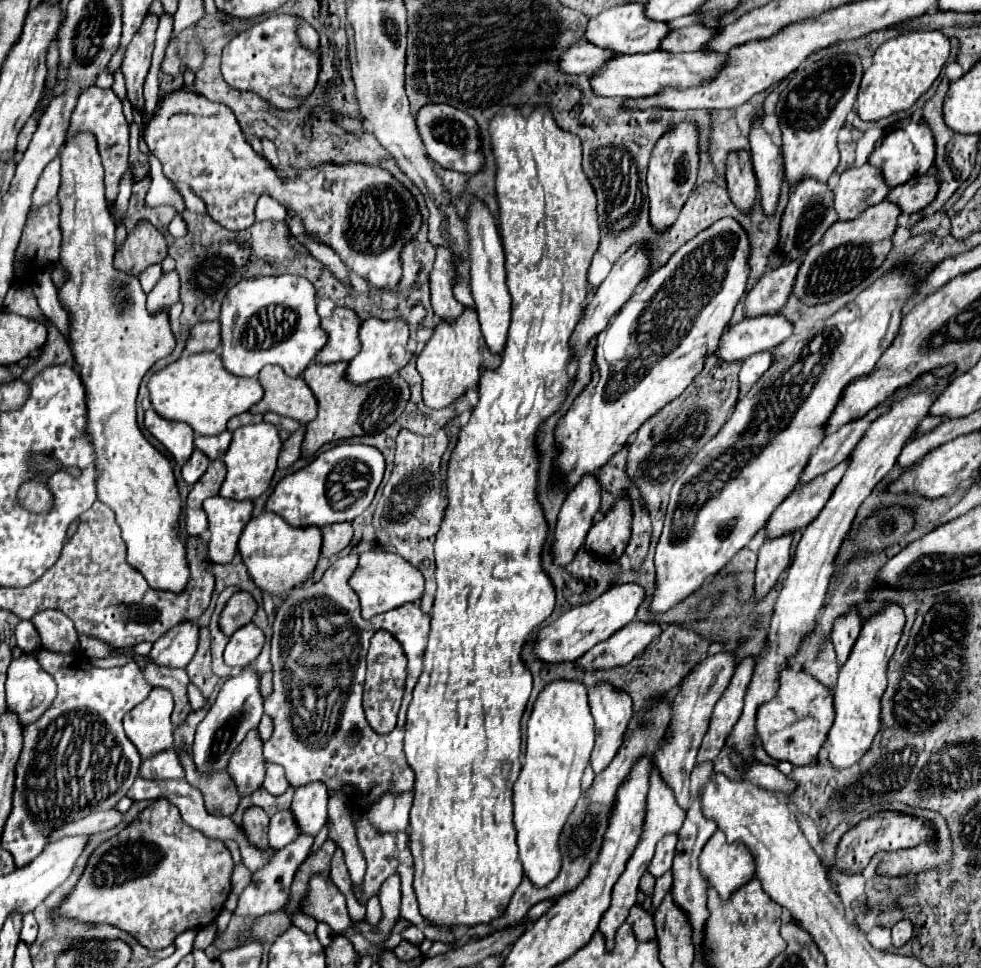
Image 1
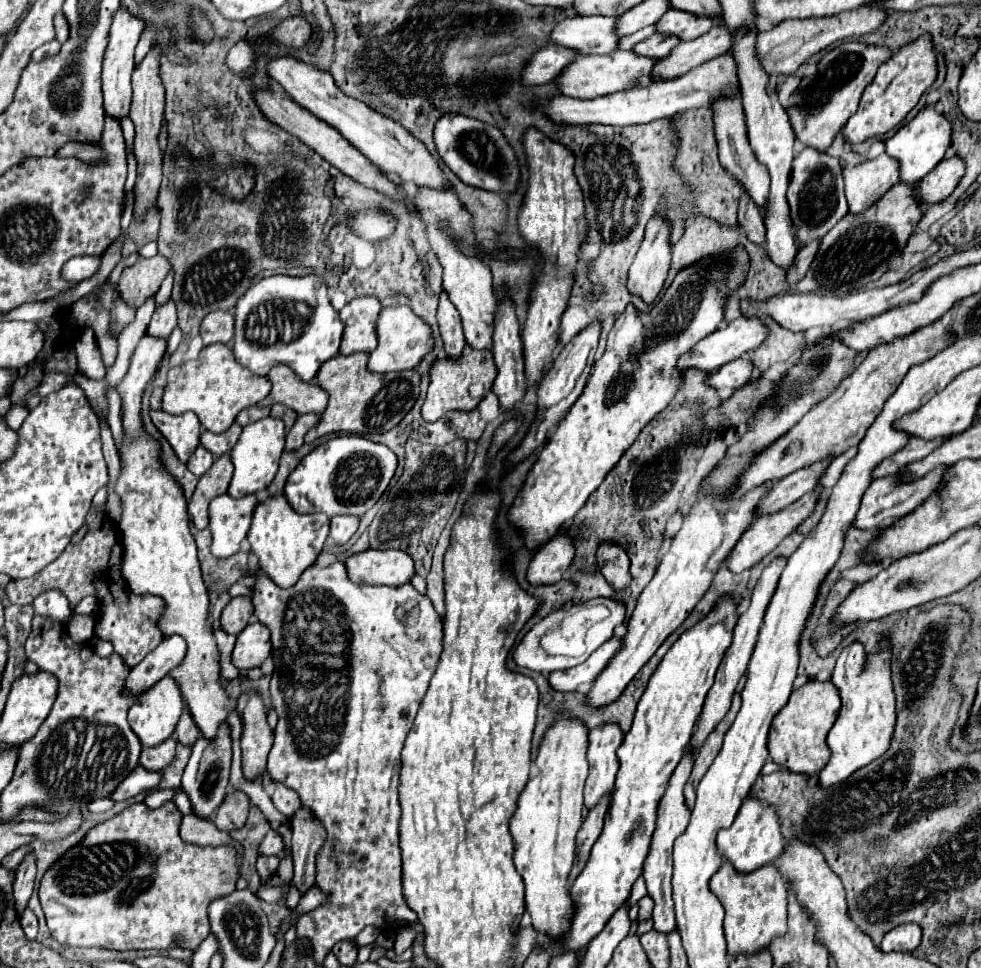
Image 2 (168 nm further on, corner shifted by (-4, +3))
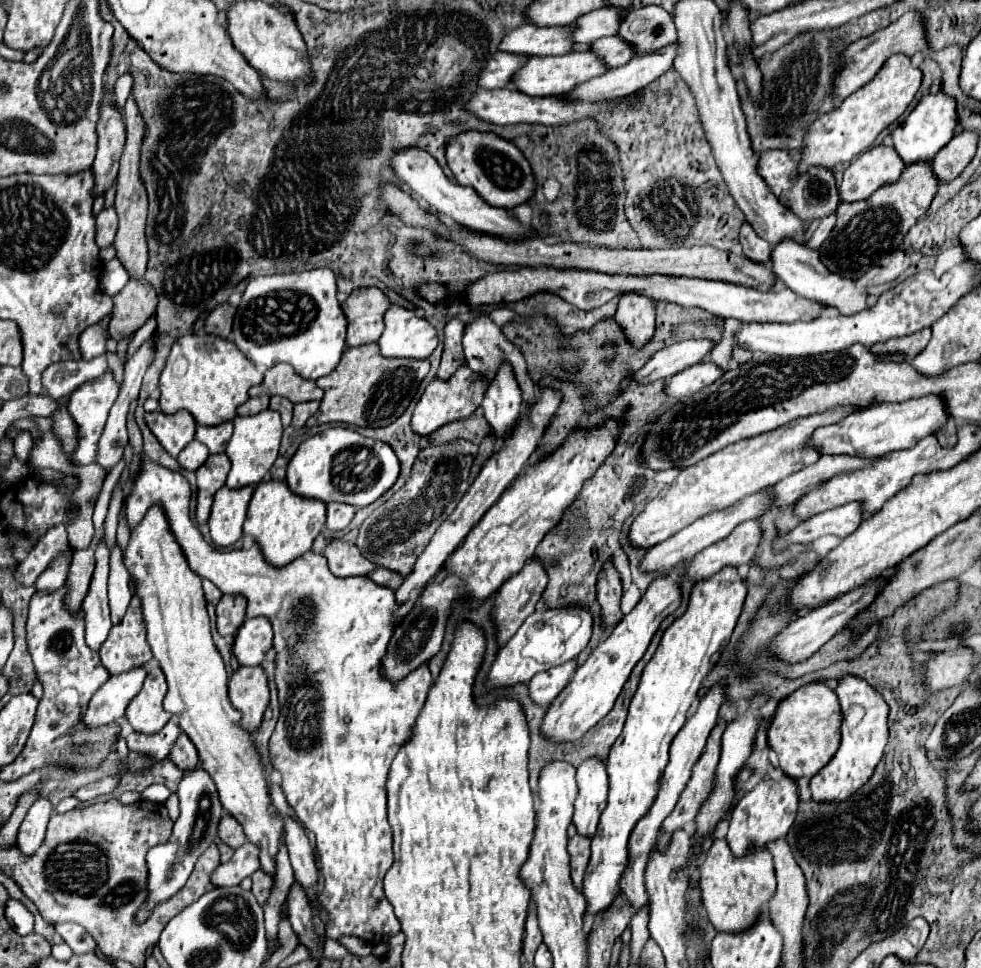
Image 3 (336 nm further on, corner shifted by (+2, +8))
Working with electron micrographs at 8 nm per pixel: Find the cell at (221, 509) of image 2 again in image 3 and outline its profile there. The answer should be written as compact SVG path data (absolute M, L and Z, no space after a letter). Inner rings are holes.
M222 486L212 504L212 512L208 518L210 536L216 546L232 546L242 536L242 524L246 520L248 502L252 498L254 486L230 490Z

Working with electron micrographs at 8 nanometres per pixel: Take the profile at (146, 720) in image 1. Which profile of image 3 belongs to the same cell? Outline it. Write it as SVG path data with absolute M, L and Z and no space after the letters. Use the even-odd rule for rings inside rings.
M152 666L148 670L142 690L138 692L138 696L130 700L126 708L126 720L130 722L134 732L156 734L168 724L170 714L162 708L164 696L166 696L166 678L162 676L162 670L158 666Z

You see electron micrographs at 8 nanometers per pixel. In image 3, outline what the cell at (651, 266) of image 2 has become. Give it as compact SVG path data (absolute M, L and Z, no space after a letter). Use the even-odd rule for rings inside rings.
M622 292L620 304L616 310L616 322L624 328L628 340L640 348L646 344L656 328L656 312L654 312L654 300L648 296L642 296L640 292Z

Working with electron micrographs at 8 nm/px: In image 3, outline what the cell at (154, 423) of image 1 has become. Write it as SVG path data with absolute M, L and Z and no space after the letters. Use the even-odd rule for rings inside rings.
M180 410L176 414L164 412L146 412L146 424L158 442L170 452L170 456L178 456L180 450L194 440L196 420L190 412Z

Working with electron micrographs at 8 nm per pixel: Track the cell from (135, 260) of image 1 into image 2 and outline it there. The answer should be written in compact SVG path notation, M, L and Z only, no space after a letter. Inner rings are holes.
M160 255L150 259L140 257L134 267L122 271L122 277L118 283L120 295L130 305L140 307L148 297L156 295L168 271L170 271L170 263L166 257L160 257Z

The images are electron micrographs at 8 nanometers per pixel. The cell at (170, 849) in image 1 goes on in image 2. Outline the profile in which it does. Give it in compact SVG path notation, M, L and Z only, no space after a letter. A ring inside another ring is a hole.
M172 801L164 803L158 809L148 809L144 803L132 803L112 819L106 819L98 825L94 825L86 837L68 849L42 877L40 881L40 905L46 915L48 929L52 937L58 943L64 945L76 945L76 947L102 947L102 949L112 949L112 951L146 951L146 949L170 949L174 947L174 941L180 939L180 945L184 949L198 949L198 945L208 937L210 927L208 927L208 905L224 895L230 895L236 889L238 881L238 857L236 849L232 845L220 845L220 847L198 847L198 845L188 845L180 839L178 835L178 825L180 825L182 813L176 809Z

